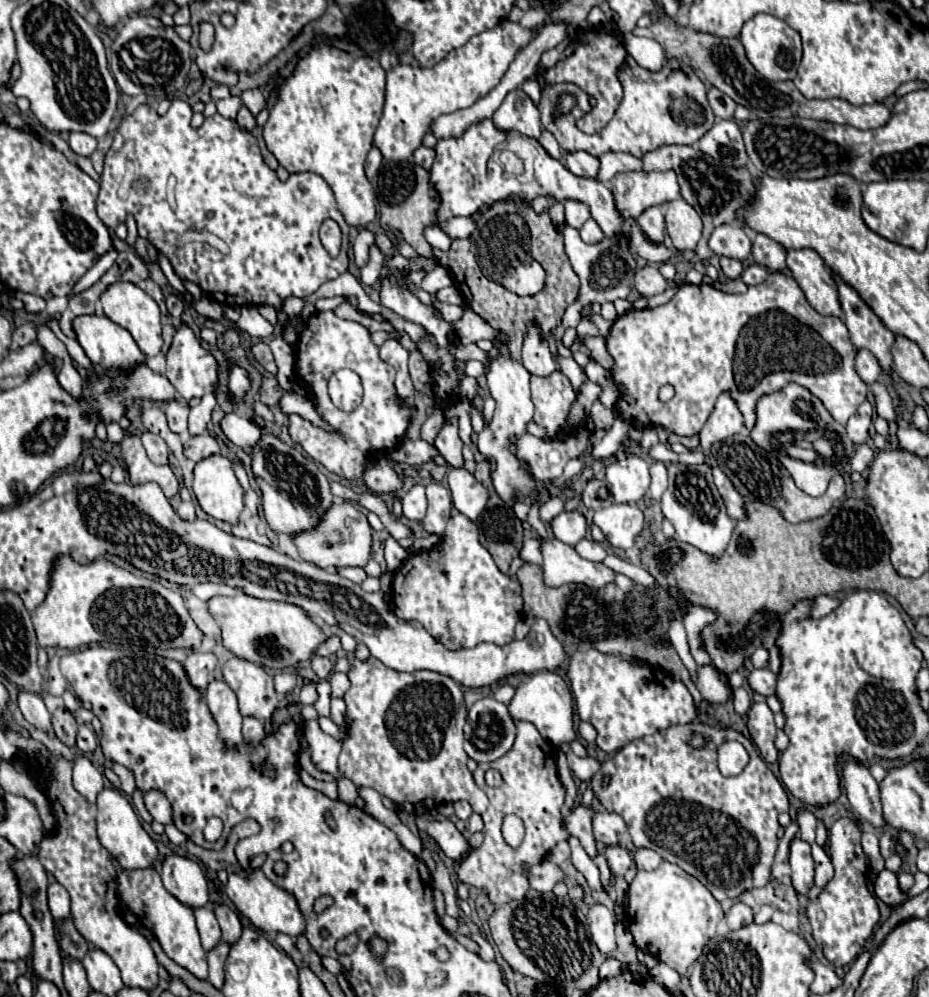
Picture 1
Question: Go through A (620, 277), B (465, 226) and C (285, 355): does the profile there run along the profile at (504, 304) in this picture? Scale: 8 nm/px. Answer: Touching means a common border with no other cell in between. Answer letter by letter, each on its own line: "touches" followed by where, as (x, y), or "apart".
A: touches (573, 270)
B: touches (460, 238)
C: apart

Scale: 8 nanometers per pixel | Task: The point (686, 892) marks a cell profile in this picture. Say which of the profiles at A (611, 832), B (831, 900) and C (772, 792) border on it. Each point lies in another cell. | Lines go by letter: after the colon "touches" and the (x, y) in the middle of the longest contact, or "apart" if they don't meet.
A: apart
B: apart
C: touches (695, 878)

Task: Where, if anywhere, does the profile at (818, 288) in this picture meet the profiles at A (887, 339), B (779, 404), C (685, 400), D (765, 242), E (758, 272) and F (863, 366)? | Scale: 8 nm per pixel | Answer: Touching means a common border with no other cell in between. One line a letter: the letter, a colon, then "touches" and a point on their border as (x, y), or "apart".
A: touches (838, 295)
B: apart
C: touches (807, 299)
D: touches (785, 260)
E: apart
F: apart

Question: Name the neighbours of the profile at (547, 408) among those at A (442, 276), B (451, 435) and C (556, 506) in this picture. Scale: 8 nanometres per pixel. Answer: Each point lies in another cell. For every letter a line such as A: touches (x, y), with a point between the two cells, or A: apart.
A: apart
B: apart
C: apart

